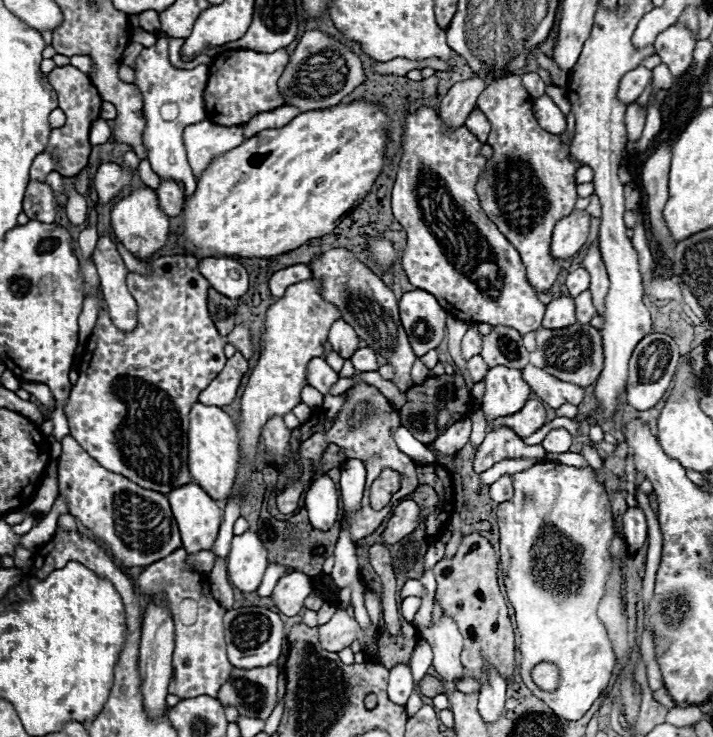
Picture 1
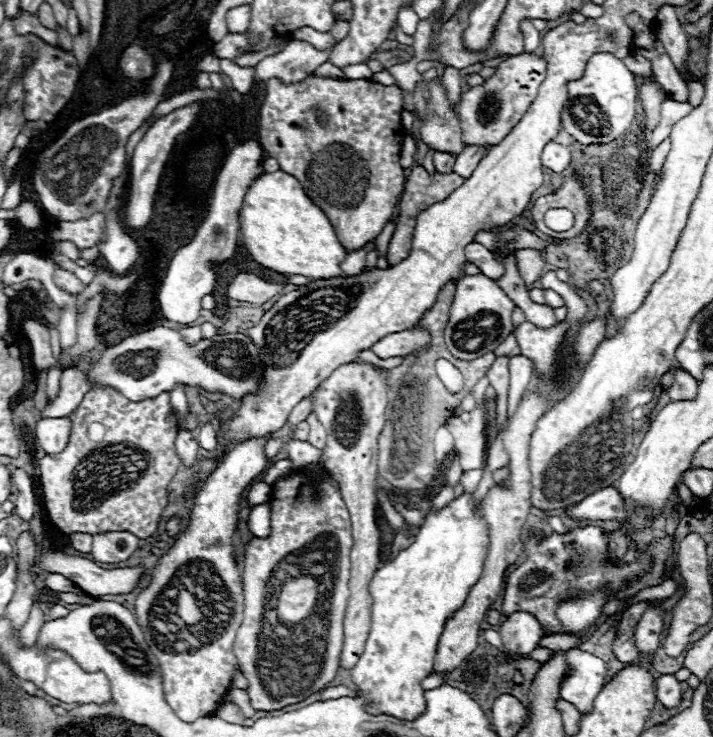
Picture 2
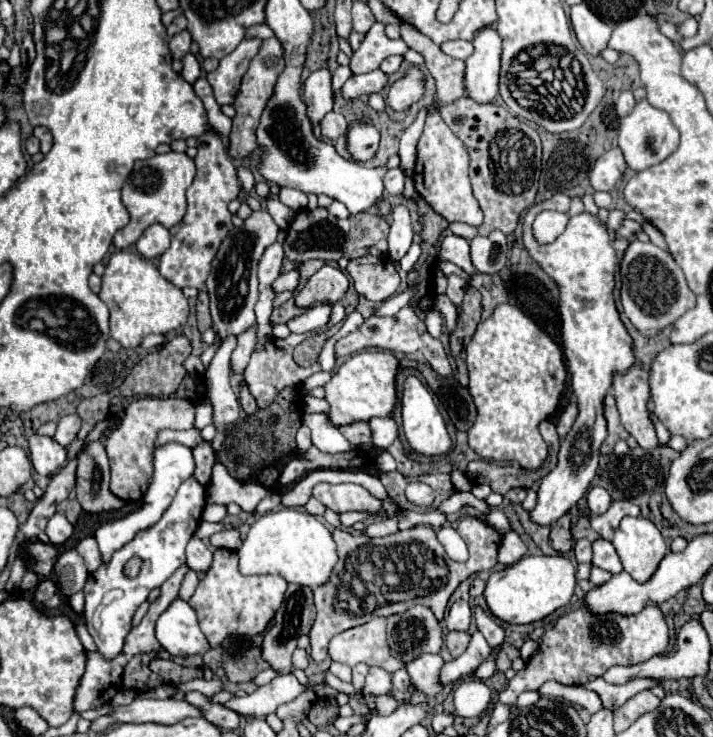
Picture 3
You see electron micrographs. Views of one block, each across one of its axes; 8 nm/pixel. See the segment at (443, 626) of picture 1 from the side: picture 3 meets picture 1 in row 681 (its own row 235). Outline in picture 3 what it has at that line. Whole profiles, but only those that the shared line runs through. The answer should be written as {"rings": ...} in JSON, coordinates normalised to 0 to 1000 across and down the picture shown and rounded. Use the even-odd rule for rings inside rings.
{"rings":[[[628,318],[617,326],[617,345],[620,353],[631,353],[637,358],[642,358],[648,366],[654,366],[656,372],[665,372],[662,355],[659,355],[659,334],[654,323]]]}

